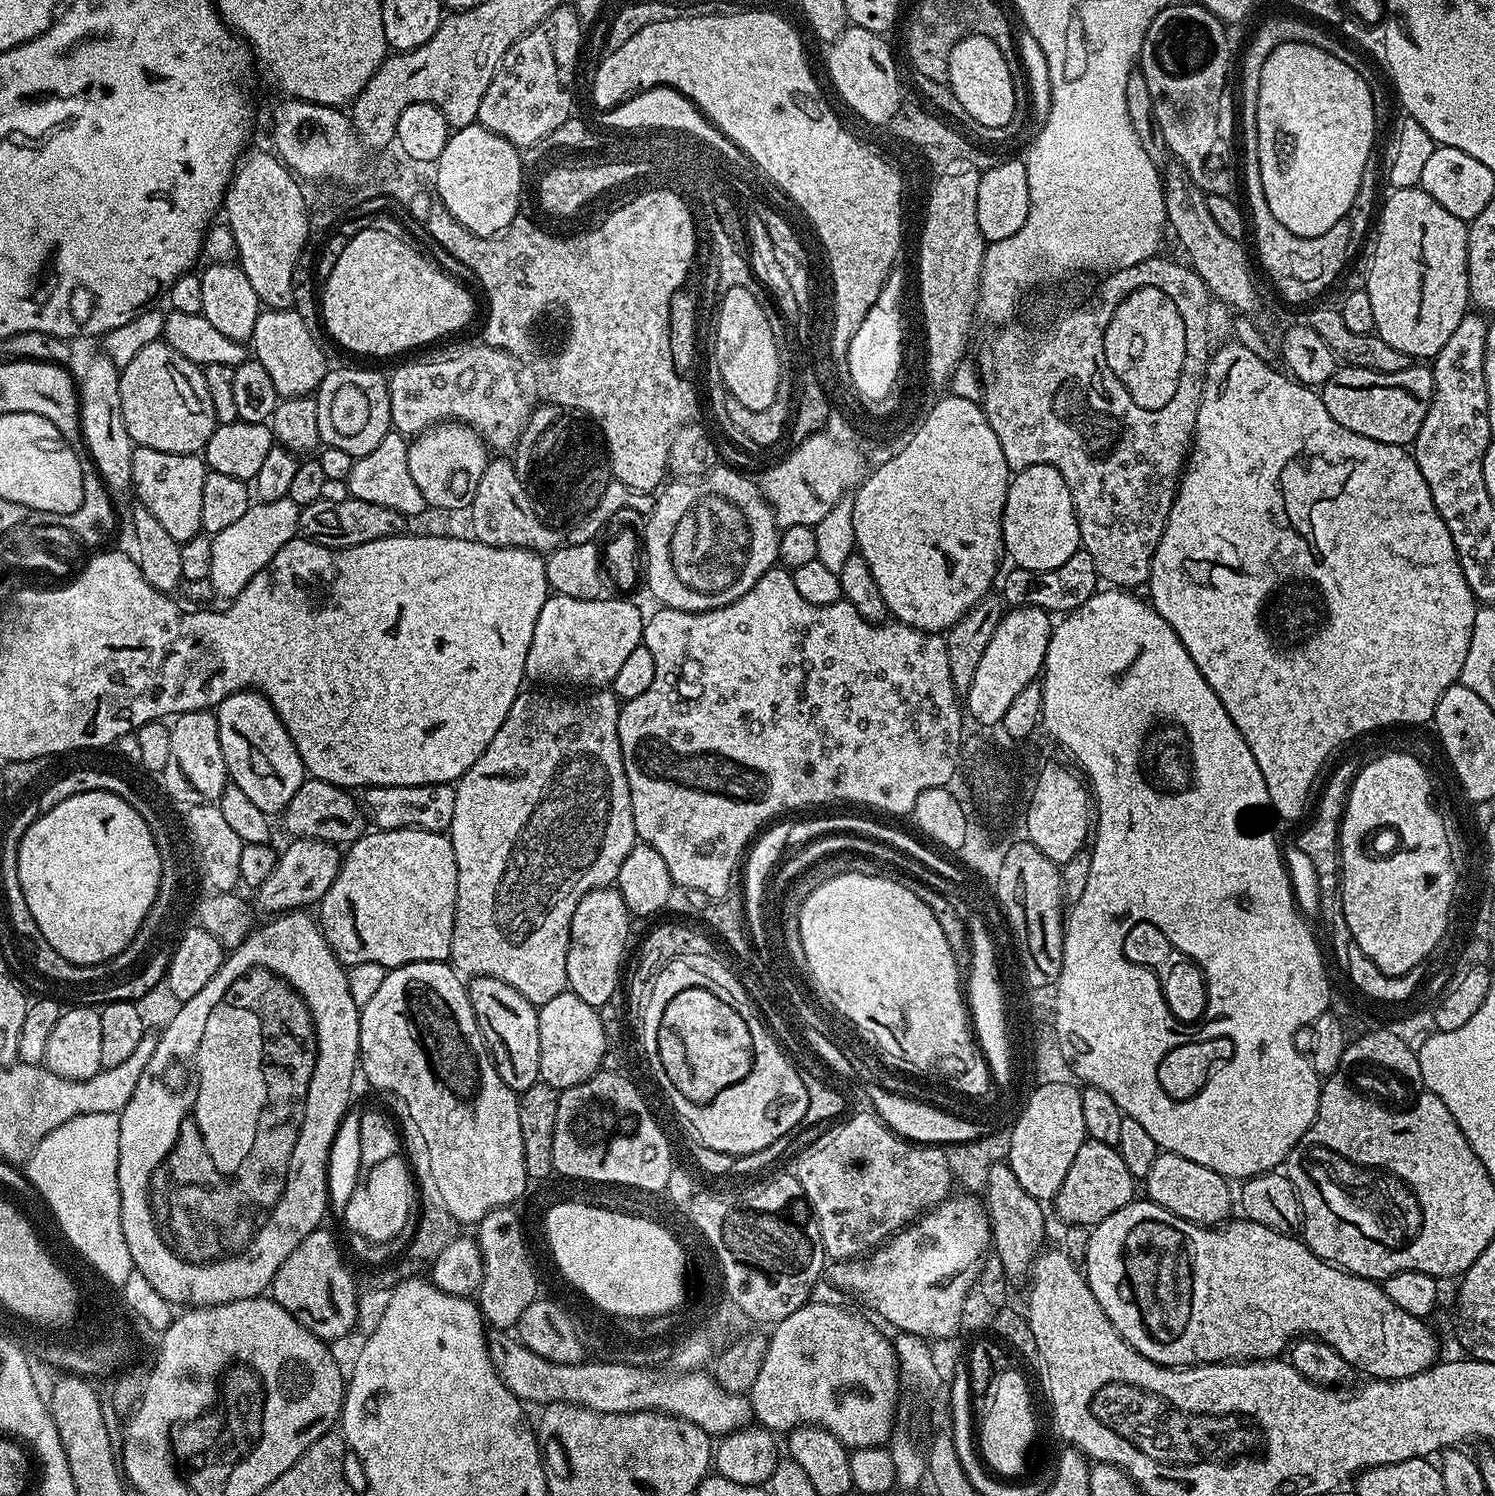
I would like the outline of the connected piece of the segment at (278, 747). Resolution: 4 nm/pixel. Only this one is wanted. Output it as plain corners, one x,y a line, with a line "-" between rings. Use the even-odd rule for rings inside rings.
241,690
217,704
214,711
229,781
264,813
283,813
290,798
298,794
298,786
302,786
306,773
302,758
274,706
261,692

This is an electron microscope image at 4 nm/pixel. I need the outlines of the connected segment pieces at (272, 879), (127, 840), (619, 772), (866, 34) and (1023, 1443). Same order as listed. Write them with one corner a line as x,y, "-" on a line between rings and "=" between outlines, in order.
296,838
291,842
293,844
285,852
281,851
277,855
274,870
268,875
266,882
262,882
254,890
254,896
256,896
254,908
257,913
280,914
285,910
300,910
308,906
304,904
319,905
321,898
326,894
326,890
330,890
330,886
338,874
342,863
342,852
337,845
327,844
324,840
306,840
303,838
=
83,792
74,798
66,798
66,802
58,802
58,806
54,806
54,810
43,812
35,820
20,839
16,884
22,890
22,894
25,895
26,905
29,906
30,914
37,924
41,940
45,940
54,946
54,950
58,950
62,956
67,956
70,961
95,961
104,959
104,957
112,959
120,951
126,950
128,943
131,942
135,934
138,933
139,927
142,926
147,912
151,910
156,891
159,888
159,880
162,877
162,852
151,836
149,825
145,816
138,810
134,810
134,806
130,806
127,800
118,798
109,792
=
592,690
587,693
589,696
580,696
577,700
567,700
564,696
543,696
540,692
528,691
521,691
520,695
514,698
514,706
510,706
510,714
506,718
506,722
502,722
502,726
498,726
498,734
494,734
490,746
486,746
486,750
482,750
478,762
474,762
474,766
470,766
470,770
466,770
466,774
461,776
454,784
456,797
454,798
454,818
452,819
450,829
450,839
454,846
454,862
458,862
458,894
456,895
456,909
454,910
454,938
450,942
450,950
452,951
450,960
457,973
463,974
468,978
473,976
498,978
502,982
514,986
514,990
518,990
518,994
522,994
529,1002
539,1006
550,1002
550,998
562,994
568,988
568,975
566,974
568,931
570,930
570,922
574,918
574,910
578,906
578,902
590,890
615,885
618,878
618,870
622,870
622,862
626,862
626,854
630,854
630,850
638,843
638,837
636,827
634,826
634,814
632,813
632,791
626,778
626,766
622,762
622,746
618,738
618,718
620,717
622,704
616,693
612,690
=
849,26
844,33
831,41
828,52
828,76
836,92
870,126
874,120
888,119
902,97
900,76
896,73
896,60
888,49
885,37
879,32
=
1008,1366
997,1371
986,1393
988,1409
984,1417
978,1420
978,1452
983,1463
993,1473
1004,1478
1016,1478
1028,1464
1028,1451
1032,1448
1032,1439
1036,1436
1036,1416
1032,1413
1032,1392
1028,1389
1028,1380
1020,1372
1015,1372
1014,1367

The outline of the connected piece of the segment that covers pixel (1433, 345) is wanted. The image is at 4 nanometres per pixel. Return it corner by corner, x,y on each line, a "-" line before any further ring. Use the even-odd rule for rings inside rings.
1418,186
1398,188
1389,193
1384,209
1382,204
1378,212
1376,245
1372,248
1372,265
1368,268
1366,284
1370,306
1374,309
1375,335
1380,336
1382,342
1390,342
1394,350
1402,350
1402,354
1410,358
1434,358
1438,350
1446,346
1450,334
1454,334
1458,327
1458,322
1462,322
1464,315
1470,311
1466,266
1468,224
1454,218
1450,210
1442,210
1442,206
1438,206
1438,202
1434,202
1434,198
1430,198
1430,194
1426,194

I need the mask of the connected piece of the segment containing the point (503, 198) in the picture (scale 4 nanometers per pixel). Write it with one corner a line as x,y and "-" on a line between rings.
480,123
455,129
449,135
442,154
434,162
435,168
435,195
438,197
439,203
443,204
446,210
450,210
450,214
458,223
466,226
466,230
479,236
494,236
501,232
511,220
516,219
521,211
520,187
524,184
524,171
526,171
525,165
522,163
521,149
514,147
506,138
486,130

